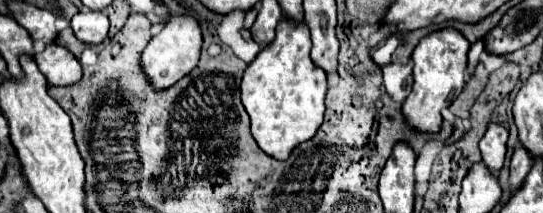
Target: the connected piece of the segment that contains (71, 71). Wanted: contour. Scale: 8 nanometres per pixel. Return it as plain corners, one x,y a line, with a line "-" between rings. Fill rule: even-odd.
49,44
43,52
35,54
35,62
51,86
71,86
83,78
81,62
61,44

